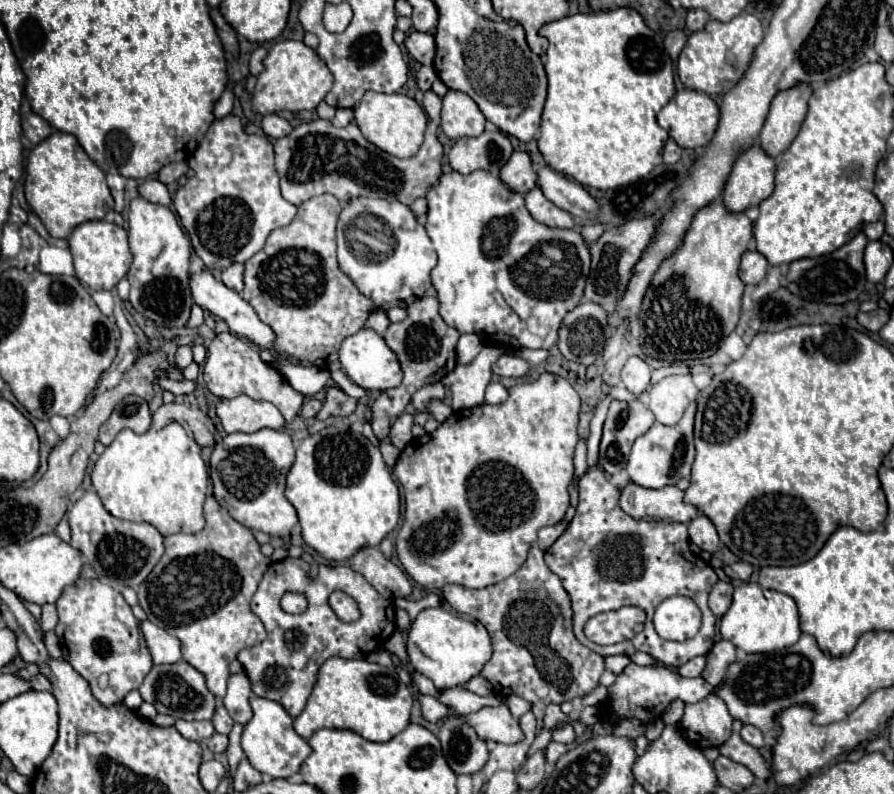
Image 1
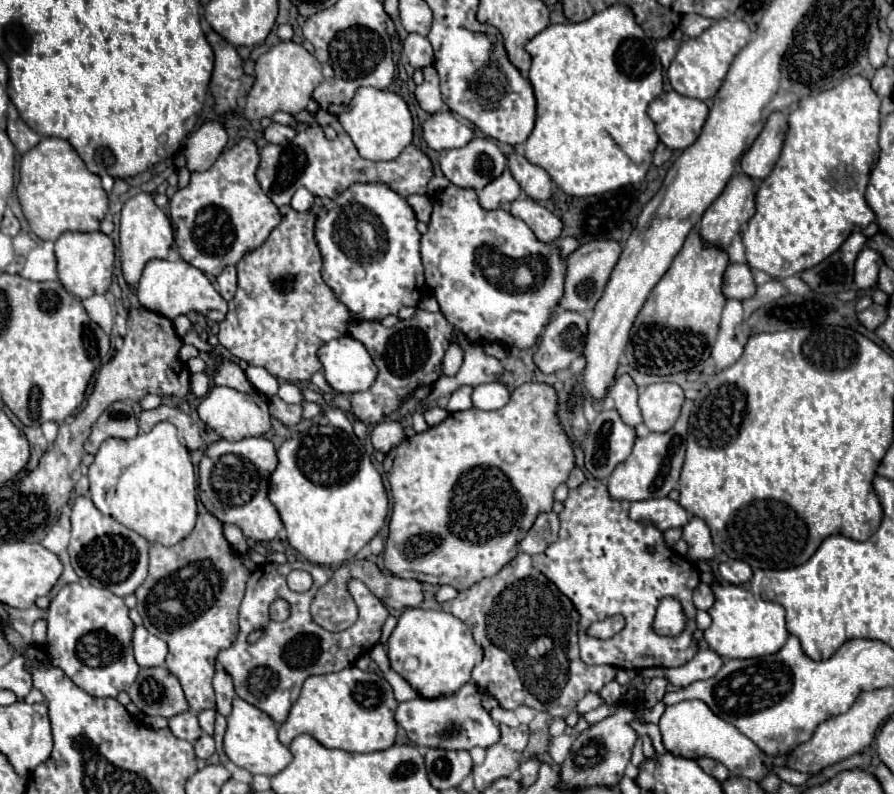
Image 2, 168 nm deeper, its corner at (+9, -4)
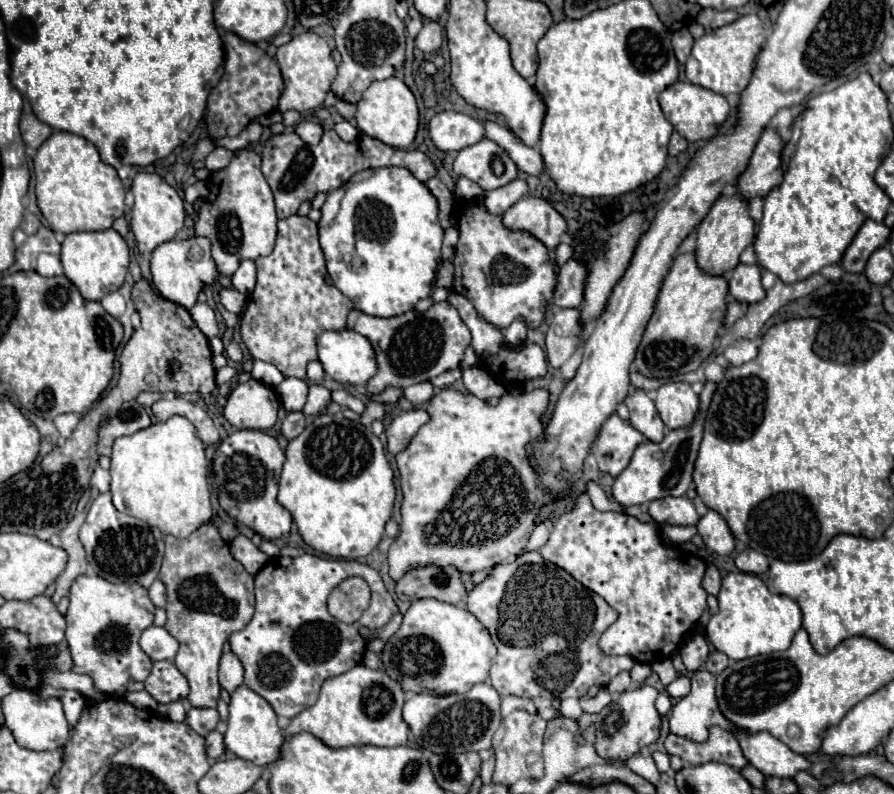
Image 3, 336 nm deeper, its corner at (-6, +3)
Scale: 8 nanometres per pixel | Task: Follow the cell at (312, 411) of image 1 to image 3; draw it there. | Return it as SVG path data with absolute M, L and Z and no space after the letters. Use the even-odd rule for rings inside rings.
M288 413L286 419L282 421L280 435L284 435L286 439L294 439L304 431L304 425L306 425L304 413Z

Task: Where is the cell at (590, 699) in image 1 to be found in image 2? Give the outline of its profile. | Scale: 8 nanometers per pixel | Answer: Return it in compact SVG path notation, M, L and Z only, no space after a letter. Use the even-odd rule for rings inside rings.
M613 680L613 682L605 684L605 686L599 690L599 696L601 696L607 704L617 706L617 704L621 702L621 698L623 698L623 692L621 692L621 686Z

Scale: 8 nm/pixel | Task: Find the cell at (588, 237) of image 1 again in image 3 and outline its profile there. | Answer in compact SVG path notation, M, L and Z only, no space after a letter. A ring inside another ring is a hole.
M560 243L558 247L556 247L556 251L554 251L554 263L556 263L556 275L558 274L559 268L568 261L572 257L572 247L570 245L564 245L564 243Z

